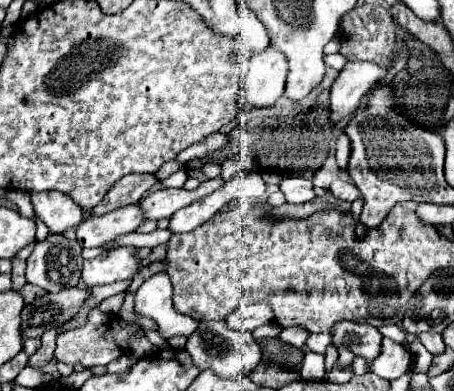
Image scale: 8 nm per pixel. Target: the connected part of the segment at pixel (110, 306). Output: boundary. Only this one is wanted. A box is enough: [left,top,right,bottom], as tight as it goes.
[100,294,124,314]

